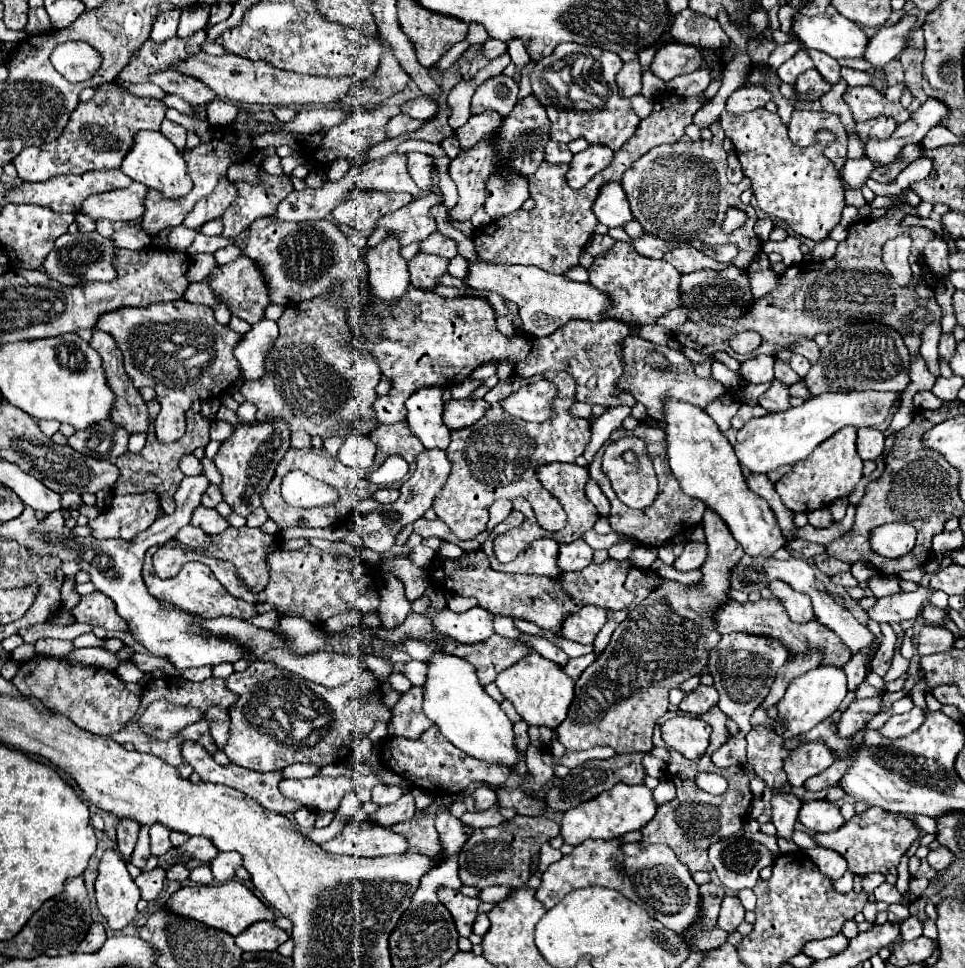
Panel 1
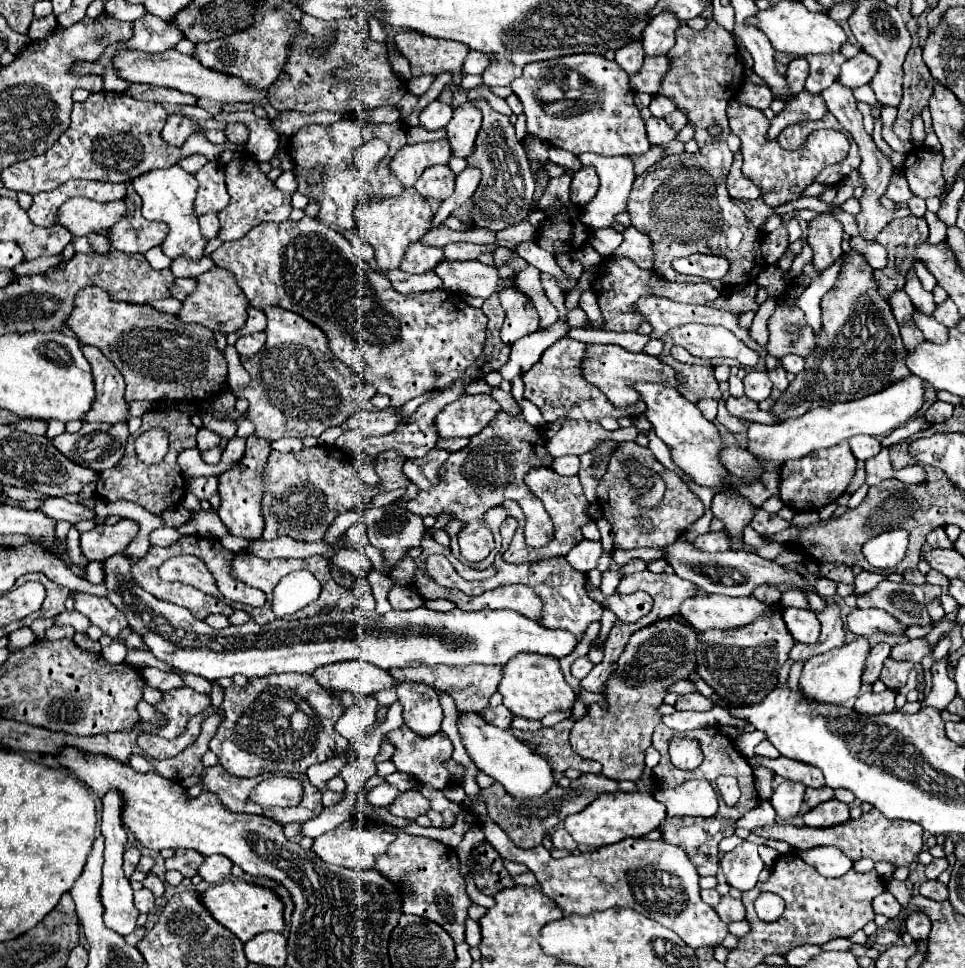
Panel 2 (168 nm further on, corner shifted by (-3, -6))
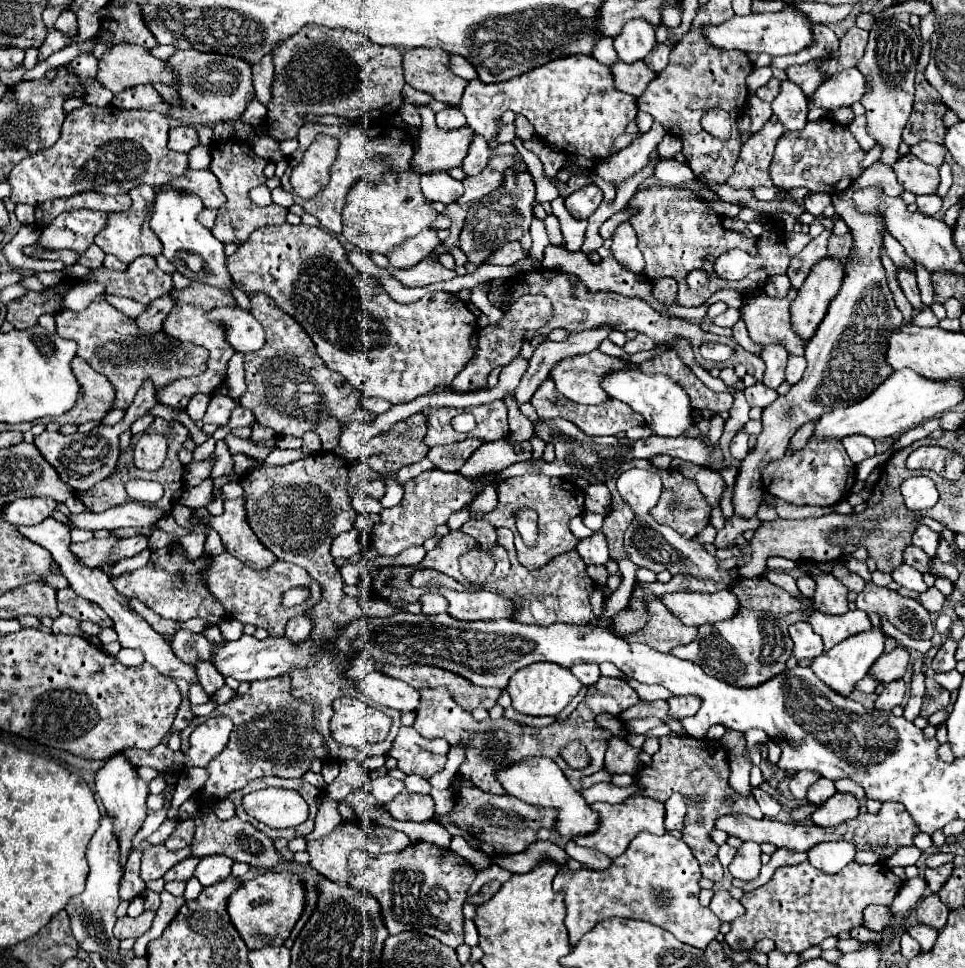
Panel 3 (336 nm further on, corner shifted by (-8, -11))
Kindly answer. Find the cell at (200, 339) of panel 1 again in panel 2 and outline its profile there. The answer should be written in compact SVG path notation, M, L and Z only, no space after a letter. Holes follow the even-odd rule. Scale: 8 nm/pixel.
M84 287L78 291L74 299L74 309L66 319L66 327L74 331L82 345L98 347L124 375L126 393L124 399L146 399L146 401L186 401L200 403L210 401L222 389L222 381L226 381L226 359L214 347L214 335L206 327L188 325L174 319L174 315L164 315L154 311L150 305L134 305L112 301L106 291L100 287Z

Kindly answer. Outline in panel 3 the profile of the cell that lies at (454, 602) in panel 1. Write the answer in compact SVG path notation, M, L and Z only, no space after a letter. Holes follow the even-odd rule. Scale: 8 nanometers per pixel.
M423 594L423 598L419 600L423 604L423 614L439 614L439 612L447 612L449 604L441 594Z

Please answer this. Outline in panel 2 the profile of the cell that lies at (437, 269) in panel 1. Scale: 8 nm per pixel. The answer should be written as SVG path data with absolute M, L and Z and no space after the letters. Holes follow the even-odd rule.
M414 241L404 253L400 269L406 273L426 273L432 267L436 267L436 263L440 263L442 259L444 259L442 247L428 247L422 245L420 241Z

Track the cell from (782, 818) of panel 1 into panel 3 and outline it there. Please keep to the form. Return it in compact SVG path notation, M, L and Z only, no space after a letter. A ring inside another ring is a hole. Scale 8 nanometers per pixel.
M797 772L797 774L791 778L791 784L789 784L789 790L791 790L793 798L795 798L795 800L805 800L809 786L811 786L817 778L819 778L819 776L817 776L815 772Z

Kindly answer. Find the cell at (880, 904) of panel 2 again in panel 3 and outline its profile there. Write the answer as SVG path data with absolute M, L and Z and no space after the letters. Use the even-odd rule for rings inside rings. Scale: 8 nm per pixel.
M889 906L865 908L865 926L869 930L885 930L885 924L889 924Z

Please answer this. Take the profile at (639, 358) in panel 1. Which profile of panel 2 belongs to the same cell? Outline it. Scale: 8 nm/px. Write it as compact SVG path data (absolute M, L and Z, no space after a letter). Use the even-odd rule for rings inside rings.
M590 345L580 363L580 373L590 385L598 387L616 407L626 407L640 399L640 395L632 391L632 383L654 381L664 383L668 387L676 387L676 379L672 379L672 367L660 365L658 357L650 357L646 353L630 353L618 345Z

